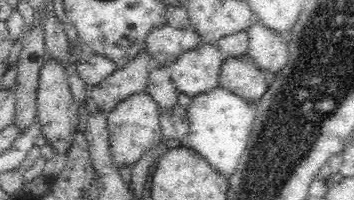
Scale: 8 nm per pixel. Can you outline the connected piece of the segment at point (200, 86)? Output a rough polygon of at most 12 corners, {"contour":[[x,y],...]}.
{"contour":[[202,42],[170,64],[179,92],[191,97],[219,85],[224,56]]}

